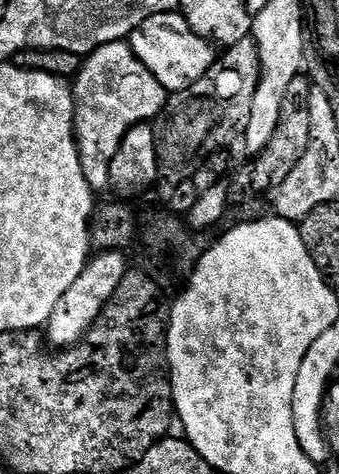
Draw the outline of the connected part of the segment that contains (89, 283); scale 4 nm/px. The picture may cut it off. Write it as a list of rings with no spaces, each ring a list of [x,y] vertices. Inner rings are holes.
[[[103,253],[100,259],[92,258],[87,268],[69,285],[65,297],[57,301],[57,309],[49,316],[45,324],[45,339],[52,348],[66,349],[79,342],[89,328],[97,321],[103,312],[103,306],[111,300],[117,285],[127,275],[129,264],[123,253]]]

